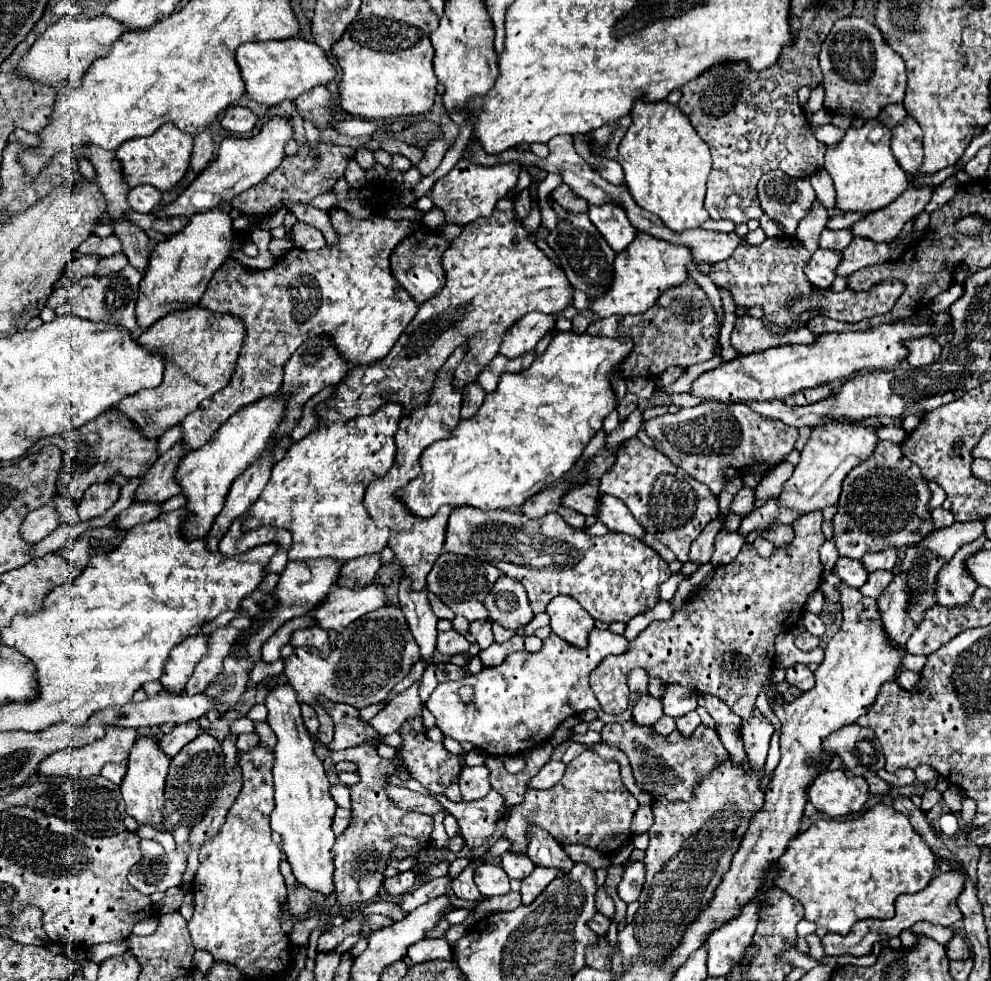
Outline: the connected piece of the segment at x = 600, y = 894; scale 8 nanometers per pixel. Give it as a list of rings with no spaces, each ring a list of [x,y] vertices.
[[[601,885],[601,887],[597,889],[597,911],[607,913],[607,917],[613,917],[613,913],[615,913],[613,899],[609,897],[609,893],[607,893],[605,885]]]

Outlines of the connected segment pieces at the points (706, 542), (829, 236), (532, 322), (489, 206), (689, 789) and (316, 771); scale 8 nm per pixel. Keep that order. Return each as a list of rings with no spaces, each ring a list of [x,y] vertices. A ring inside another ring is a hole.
[[[721,517],[711,521],[711,525],[707,525],[701,535],[695,539],[695,543],[691,543],[691,551],[689,551],[689,561],[695,561],[695,563],[701,563],[705,565],[709,559],[711,559],[711,553],[713,553],[713,541],[715,541],[715,535],[721,531]]]
[[[823,229],[819,245],[821,245],[821,247],[825,247],[825,249],[843,251],[851,241],[853,241],[853,233],[851,233],[851,229],[839,229],[839,231]]]
[[[529,313],[525,317],[521,317],[503,337],[501,349],[499,353],[509,357],[509,359],[517,359],[523,353],[531,351],[547,333],[551,333],[555,329],[555,317],[547,315],[547,313]]]
[[[459,159],[457,165],[433,185],[431,199],[437,207],[441,207],[445,211],[447,221],[465,225],[465,223],[475,221],[477,217],[489,217],[495,203],[501,197],[505,197],[509,189],[513,189],[517,185],[519,171],[521,171],[521,163],[515,163],[515,161],[505,163],[505,165],[483,167],[483,165],[469,163],[467,159]]]
[[[635,721],[609,723],[601,731],[601,739],[605,745],[617,747],[629,757],[635,783],[645,793],[649,793],[653,801],[659,801],[663,797],[667,797],[667,801],[689,801],[699,781],[709,777],[729,755],[717,731],[705,725],[699,725],[689,737],[681,735],[679,731],[673,731],[669,737],[663,737],[651,727],[637,725]]]
[[[289,683],[273,685],[265,699],[265,707],[269,709],[267,723],[277,735],[273,765],[275,809],[271,813],[271,829],[283,837],[283,853],[297,881],[313,891],[329,895],[333,891],[331,847],[335,843],[331,821],[337,809],[331,797],[331,783],[321,759],[315,755],[315,743],[303,723],[295,689]]]

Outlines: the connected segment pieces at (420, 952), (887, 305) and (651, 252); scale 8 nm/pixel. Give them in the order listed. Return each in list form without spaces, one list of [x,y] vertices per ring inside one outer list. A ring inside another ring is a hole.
[[[443,937],[423,939],[423,941],[415,943],[415,945],[411,945],[407,955],[409,955],[409,961],[413,965],[433,961],[433,959],[453,959],[453,951],[451,951],[451,947],[447,945],[447,941]]]
[[[775,237],[763,241],[763,245],[739,245],[727,261],[713,265],[709,277],[719,289],[725,289],[733,295],[735,305],[763,307],[763,319],[781,331],[793,331],[803,327],[805,323],[797,321],[797,317],[811,309],[817,309],[819,315],[823,317],[847,323],[857,323],[875,315],[885,315],[891,311],[891,307],[905,289],[901,280],[893,278],[885,280],[885,283],[881,283],[877,289],[871,291],[847,289],[843,293],[835,293],[831,287],[817,289],[809,283],[805,275],[809,259],[811,253],[803,247],[799,239]]]
[[[637,231],[635,239],[627,249],[617,253],[615,257],[615,275],[611,289],[603,295],[591,301],[591,309],[599,317],[609,317],[609,315],[629,315],[629,313],[643,313],[655,301],[659,295],[671,287],[681,285],[683,281],[689,279],[687,267],[693,263],[693,251],[687,245],[675,245],[667,243],[663,239],[655,239],[647,233]]]

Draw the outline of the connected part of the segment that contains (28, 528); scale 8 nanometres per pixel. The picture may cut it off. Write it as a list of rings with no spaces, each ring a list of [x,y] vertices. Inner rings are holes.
[[[43,505],[27,515],[27,521],[23,523],[23,539],[37,543],[45,539],[49,533],[53,533],[61,525],[59,511],[53,505]]]

